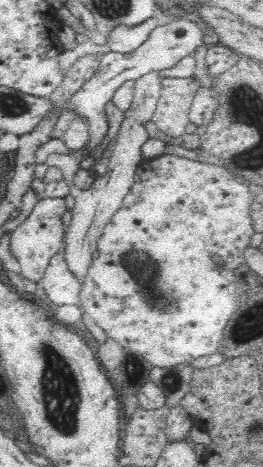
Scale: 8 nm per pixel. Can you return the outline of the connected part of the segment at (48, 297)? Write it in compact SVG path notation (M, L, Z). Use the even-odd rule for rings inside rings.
M64 250L58 251L49 262L49 266L36 285L44 302L48 306L62 304L79 306L78 296L82 282L70 271L67 260L64 258Z

